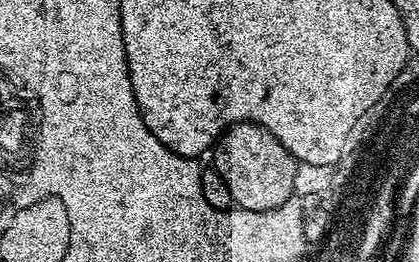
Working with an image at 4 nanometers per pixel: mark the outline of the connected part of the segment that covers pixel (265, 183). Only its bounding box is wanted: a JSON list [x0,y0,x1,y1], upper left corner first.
[213,122,300,212]

